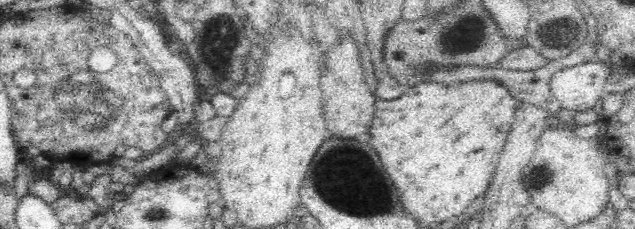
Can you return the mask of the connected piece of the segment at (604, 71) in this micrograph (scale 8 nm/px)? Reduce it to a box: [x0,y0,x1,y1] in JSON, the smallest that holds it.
[551,59,612,110]

